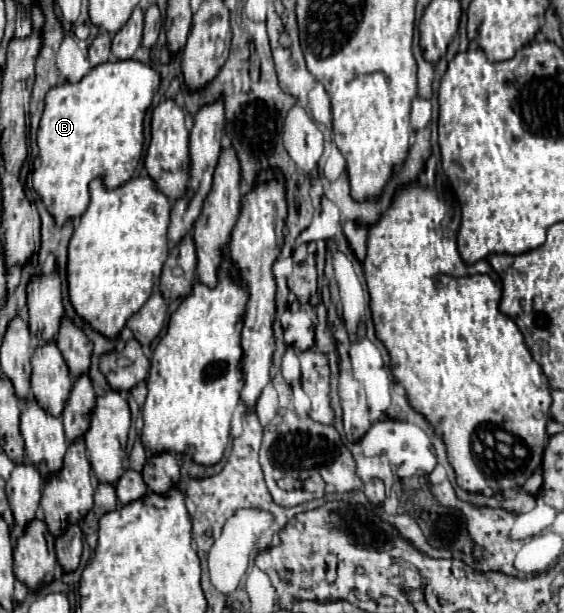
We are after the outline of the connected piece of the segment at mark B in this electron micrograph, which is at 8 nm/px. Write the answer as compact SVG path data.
M126 59L126 61L102 63L94 67L78 83L64 83L50 89L50 93L46 95L46 107L40 119L38 139L36 139L40 167L28 175L28 181L32 181L34 191L40 195L42 203L46 205L48 213L54 217L56 225L62 227L66 221L76 219L86 211L90 201L88 183L92 179L100 177L106 189L116 189L132 179L144 143L144 135L142 135L144 113L150 107L158 85L160 85L160 75L156 71L152 71L148 65L140 61Z

